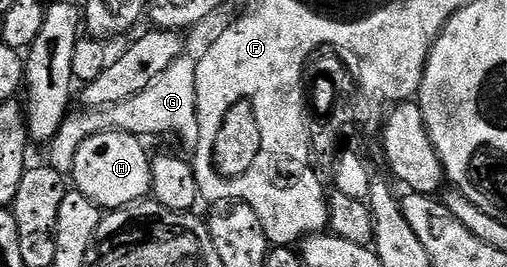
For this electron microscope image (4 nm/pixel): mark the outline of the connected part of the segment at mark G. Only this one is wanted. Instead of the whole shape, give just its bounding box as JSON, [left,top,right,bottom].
[47,54,199,174]

